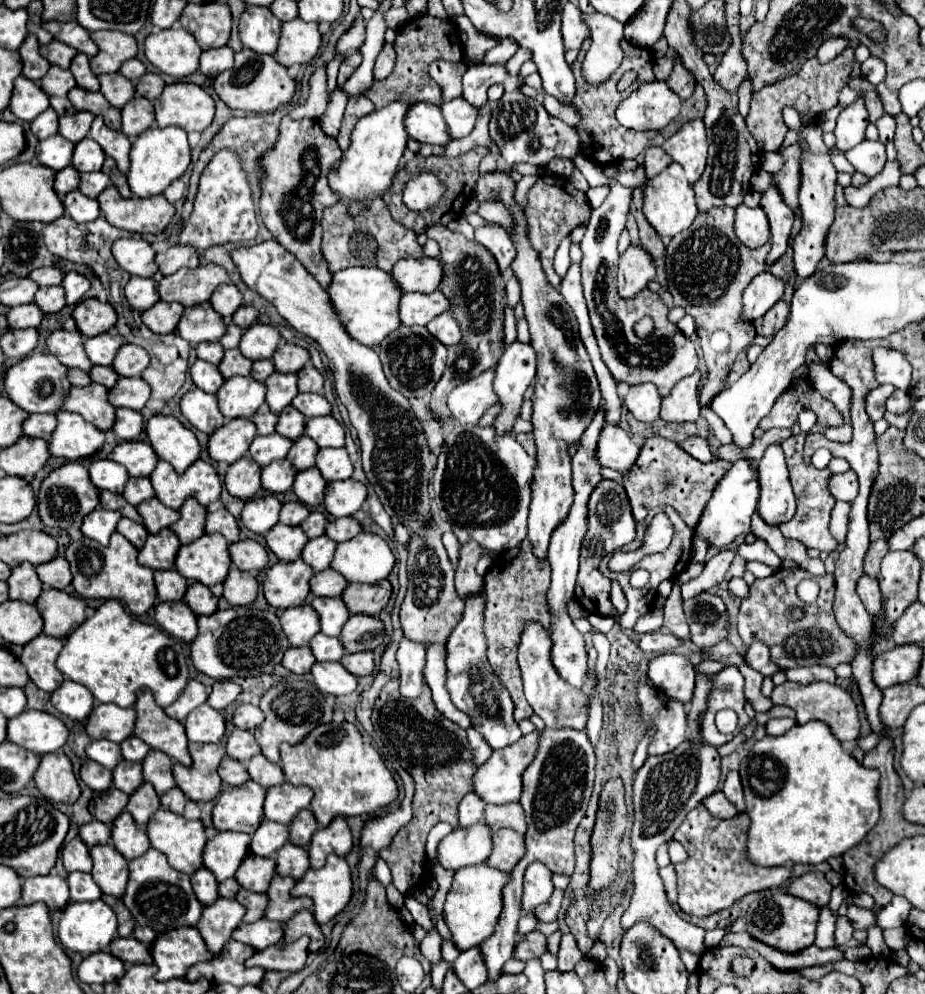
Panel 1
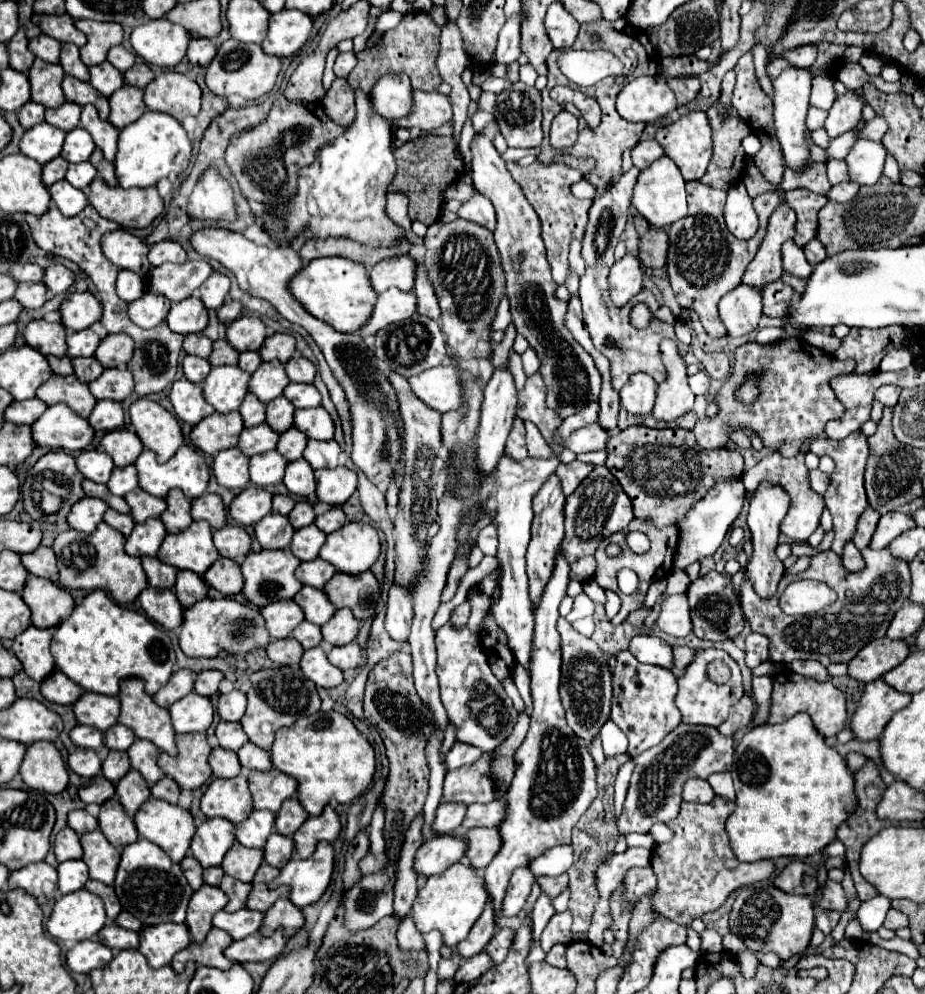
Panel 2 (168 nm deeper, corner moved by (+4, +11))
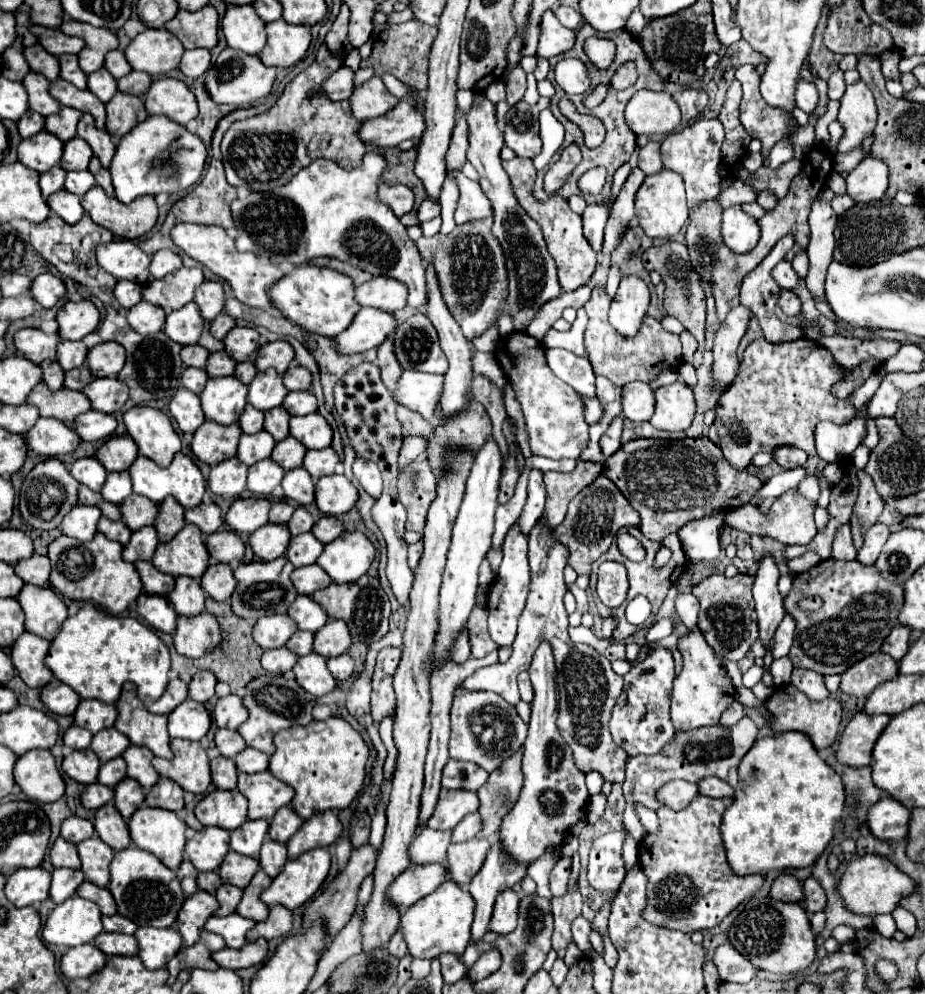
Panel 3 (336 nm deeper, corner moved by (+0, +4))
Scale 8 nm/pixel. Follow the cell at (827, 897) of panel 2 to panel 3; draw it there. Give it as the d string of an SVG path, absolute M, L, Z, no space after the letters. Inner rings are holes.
M808 878L804 880L804 890L806 890L806 900L802 902L806 912L822 912L826 908L826 892L820 886L820 882L816 878Z

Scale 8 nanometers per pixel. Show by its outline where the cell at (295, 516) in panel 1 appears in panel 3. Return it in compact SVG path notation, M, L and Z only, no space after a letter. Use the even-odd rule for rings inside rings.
M274 502L272 504L272 510L270 510L270 522L278 522L278 524L286 524L288 520L290 520L290 516L292 516L292 512L294 512L294 508L290 506L290 504L286 504L286 502Z

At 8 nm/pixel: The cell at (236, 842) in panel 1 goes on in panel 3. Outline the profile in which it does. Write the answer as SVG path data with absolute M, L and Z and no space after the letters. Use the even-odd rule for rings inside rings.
M202 828L186 842L186 856L200 870L218 870L230 850L230 832L224 828Z

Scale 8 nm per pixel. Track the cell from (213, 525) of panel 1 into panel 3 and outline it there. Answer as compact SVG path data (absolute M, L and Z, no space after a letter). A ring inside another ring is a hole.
M202 502L196 508L190 508L184 512L186 520L196 524L206 536L214 534L222 526L222 512L220 506L214 502Z

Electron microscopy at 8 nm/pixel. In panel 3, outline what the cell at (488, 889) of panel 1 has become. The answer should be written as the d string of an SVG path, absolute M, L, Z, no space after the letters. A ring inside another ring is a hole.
M446 880L444 884L438 886L436 892L418 900L402 914L400 926L404 930L408 952L414 958L430 958L430 960L446 952L458 956L464 954L470 942L470 926L474 920L474 910L476 910L476 902L470 896L470 892L460 884L454 884L454 880Z

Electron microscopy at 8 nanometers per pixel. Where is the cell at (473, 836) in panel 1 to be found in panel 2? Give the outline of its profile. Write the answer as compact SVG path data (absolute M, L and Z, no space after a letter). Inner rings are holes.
M432 837L416 853L414 873L420 877L432 877L444 873L450 865L462 861L466 853L466 841L460 837Z

